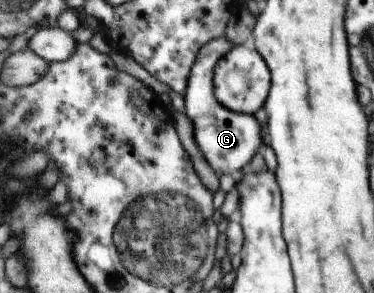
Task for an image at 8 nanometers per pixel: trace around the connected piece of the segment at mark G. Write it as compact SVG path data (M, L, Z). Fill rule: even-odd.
M224 36L214 38L211 42L205 43L199 49L196 61L192 66L187 88L183 99L185 110L193 125L193 136L195 137L199 151L203 153L210 167L214 169L218 177L228 174L236 177L238 172L246 169L249 162L260 147L262 141L262 125L254 114L241 114L229 110L226 106L220 105L215 98L213 90L213 71L216 63L220 61L234 46Z

